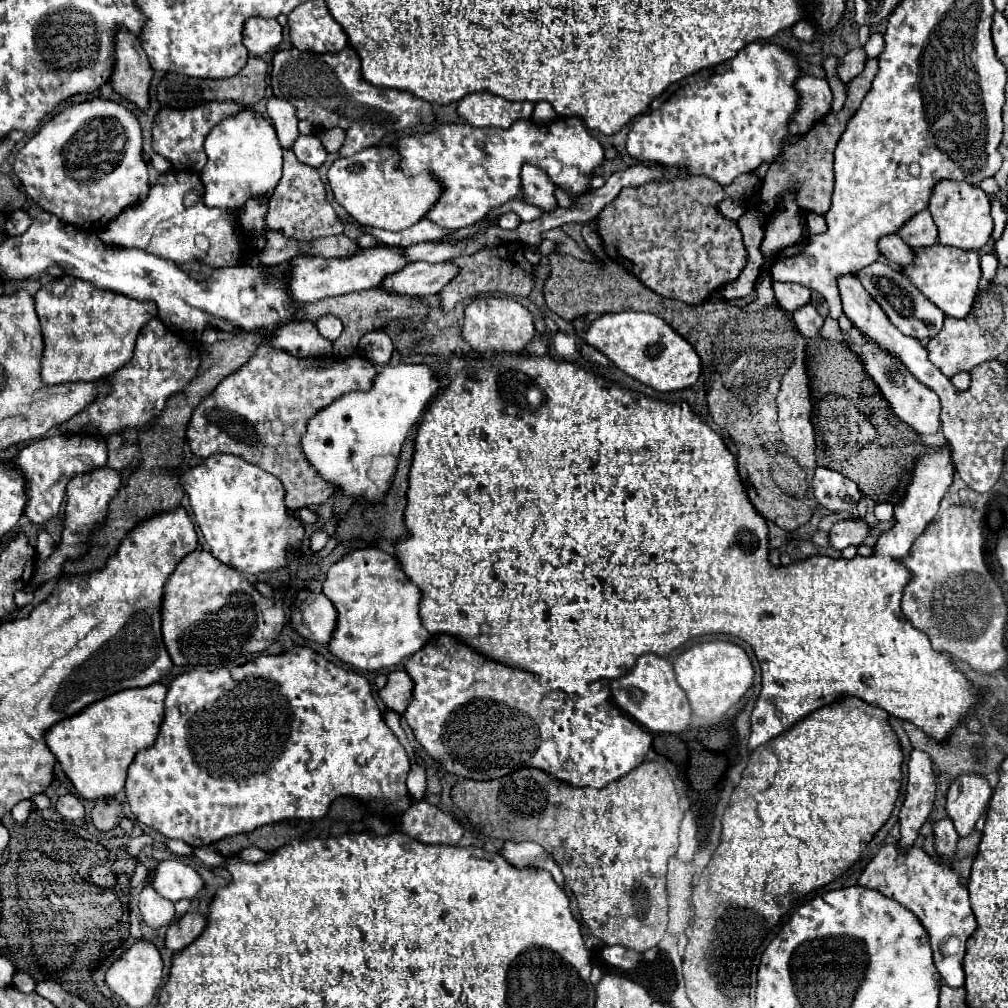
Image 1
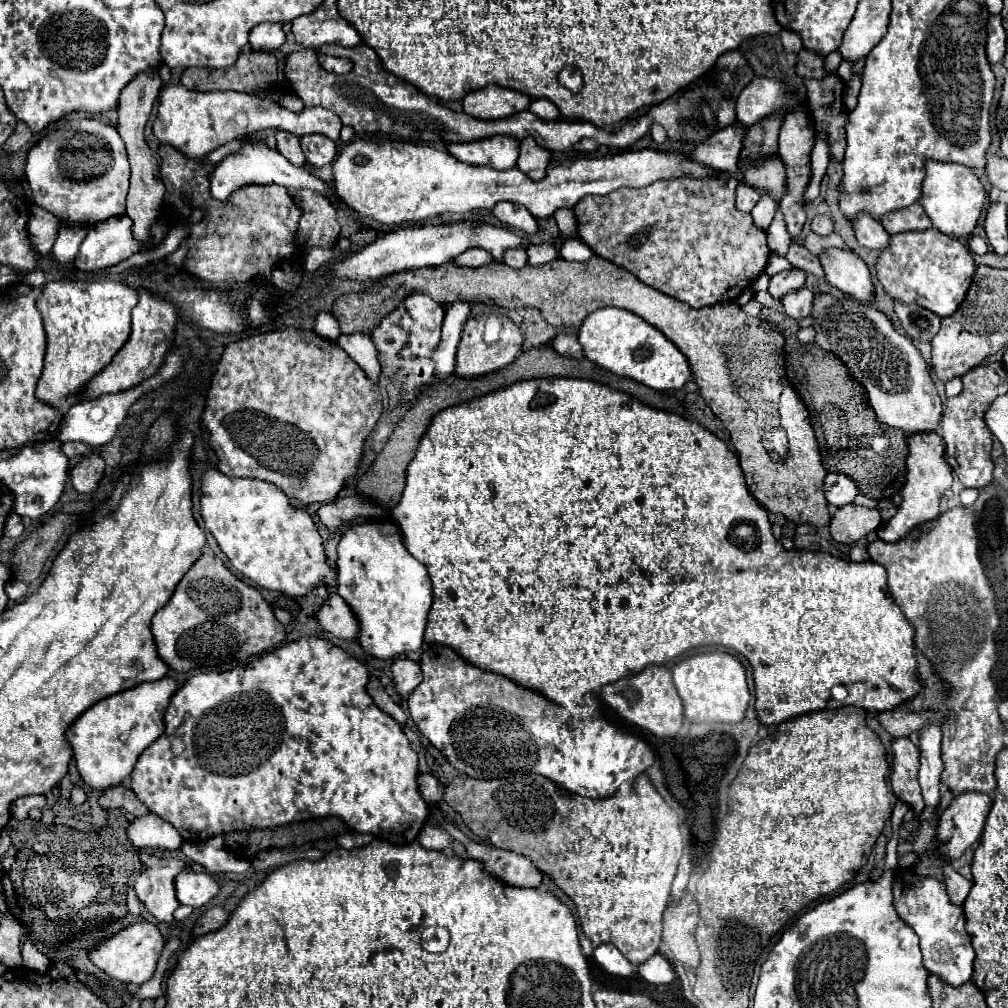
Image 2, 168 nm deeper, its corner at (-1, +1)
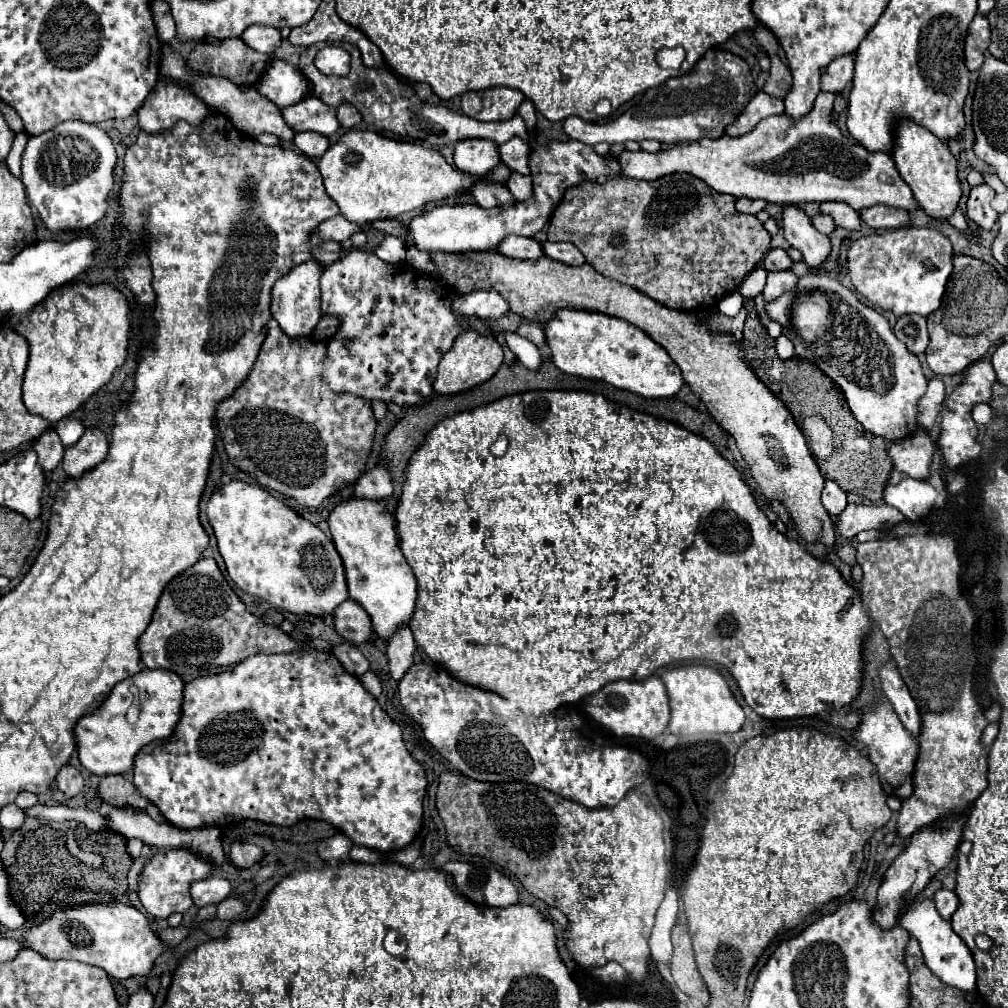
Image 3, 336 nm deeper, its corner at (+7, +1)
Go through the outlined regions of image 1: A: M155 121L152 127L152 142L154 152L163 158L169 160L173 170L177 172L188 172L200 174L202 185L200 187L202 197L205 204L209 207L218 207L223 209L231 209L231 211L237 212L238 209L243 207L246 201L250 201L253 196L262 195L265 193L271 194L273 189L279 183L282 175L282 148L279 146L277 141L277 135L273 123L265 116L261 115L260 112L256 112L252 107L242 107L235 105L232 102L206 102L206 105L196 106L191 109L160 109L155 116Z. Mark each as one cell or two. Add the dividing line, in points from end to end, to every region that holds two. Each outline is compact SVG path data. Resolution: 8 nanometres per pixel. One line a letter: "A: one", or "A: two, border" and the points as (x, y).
A: two, border (242, 108), (224, 117), (206, 134), (203, 140), (205, 163), (200, 173)

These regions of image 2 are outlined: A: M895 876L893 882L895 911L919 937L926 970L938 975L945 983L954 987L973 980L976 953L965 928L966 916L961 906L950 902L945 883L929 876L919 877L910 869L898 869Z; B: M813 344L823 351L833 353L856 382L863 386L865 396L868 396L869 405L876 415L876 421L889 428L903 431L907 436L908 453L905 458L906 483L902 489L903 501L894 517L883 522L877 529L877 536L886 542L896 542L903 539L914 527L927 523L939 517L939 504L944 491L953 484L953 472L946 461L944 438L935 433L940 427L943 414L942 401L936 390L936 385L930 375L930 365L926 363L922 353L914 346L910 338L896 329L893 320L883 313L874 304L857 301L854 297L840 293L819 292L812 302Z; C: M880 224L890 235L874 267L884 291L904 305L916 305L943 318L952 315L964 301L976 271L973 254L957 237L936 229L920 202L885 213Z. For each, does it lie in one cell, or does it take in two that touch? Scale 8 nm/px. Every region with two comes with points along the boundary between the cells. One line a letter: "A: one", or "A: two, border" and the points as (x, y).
A: one
B: two, border (934, 432), (932, 430), (913, 432), (907, 436)
C: two, border (933, 226), (921, 230), (903, 230), (890, 235)

